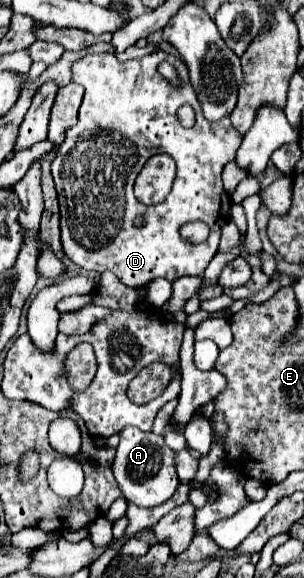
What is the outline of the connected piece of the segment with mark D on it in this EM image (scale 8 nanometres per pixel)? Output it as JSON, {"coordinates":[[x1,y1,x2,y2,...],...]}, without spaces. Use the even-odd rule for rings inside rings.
{"coordinates":[[162,49,128,63,120,63,114,53,86,55,72,65,72,81,84,85,86,93,80,105,78,123,66,131,66,139,56,149,56,157,52,161,52,177,60,201,60,227,66,257,88,271,112,271,124,285,132,289,156,277,176,281,184,275,204,273,210,259,216,255,216,249,210,249,210,239,220,241,220,225,230,219,232,201,226,197,220,173,228,161,234,161,236,149,242,143,242,137,232,127,230,119,226,117,220,123,210,123,204,119,196,93,188,81,188,69,180,59,164,53],[160,61,168,61,176,67,176,73,182,81,178,87,156,71],[186,103,196,111,196,125,192,129,184,129,176,115,176,111],[154,153,168,153,176,161,178,173,174,179,174,189,166,201,156,207,146,207,136,201,132,187,134,179,138,177,138,169,142,169,142,165],[138,217,144,219,142,225,134,225,134,219],[188,221,204,221,210,227,210,237,202,245,190,245,180,237,178,229]]}

